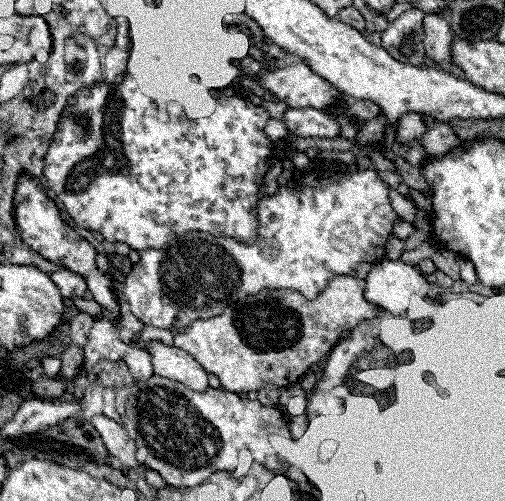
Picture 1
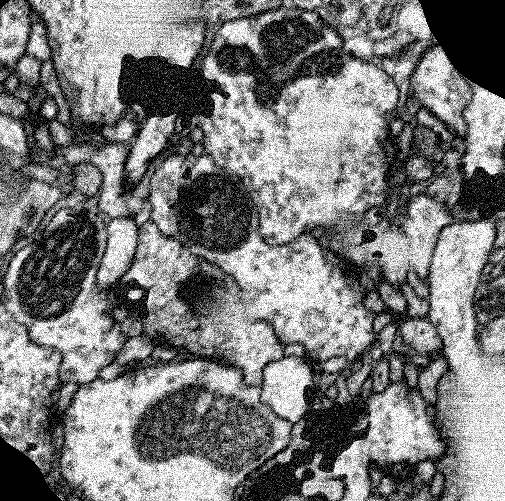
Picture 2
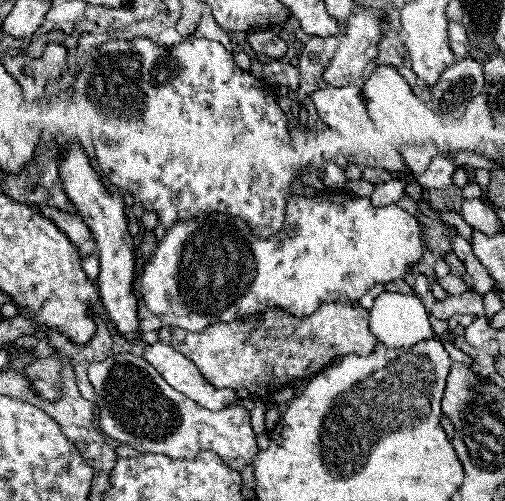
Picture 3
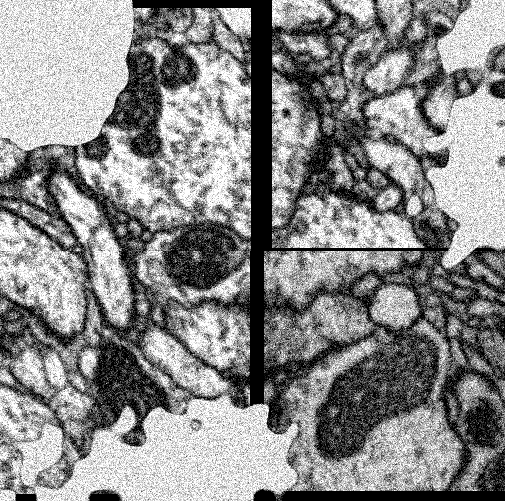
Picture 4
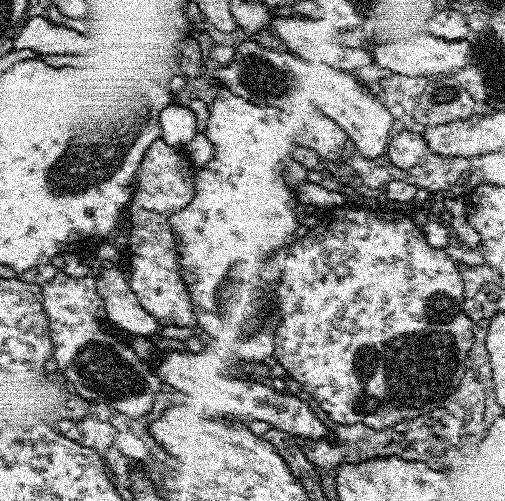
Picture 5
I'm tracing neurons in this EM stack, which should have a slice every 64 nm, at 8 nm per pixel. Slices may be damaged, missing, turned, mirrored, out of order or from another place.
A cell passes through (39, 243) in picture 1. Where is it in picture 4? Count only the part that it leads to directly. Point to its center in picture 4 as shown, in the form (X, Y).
(113, 282)

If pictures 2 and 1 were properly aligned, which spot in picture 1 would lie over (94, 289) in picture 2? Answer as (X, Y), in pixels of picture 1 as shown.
(214, 406)

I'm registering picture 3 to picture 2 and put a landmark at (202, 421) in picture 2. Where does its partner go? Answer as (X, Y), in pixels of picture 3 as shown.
(363, 412)

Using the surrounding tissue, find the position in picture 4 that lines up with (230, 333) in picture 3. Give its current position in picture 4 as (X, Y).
(215, 309)

